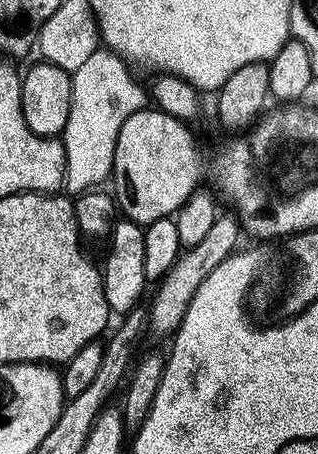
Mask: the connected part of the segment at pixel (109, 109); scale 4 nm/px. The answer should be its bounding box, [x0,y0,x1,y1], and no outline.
[61,48,146,196]

